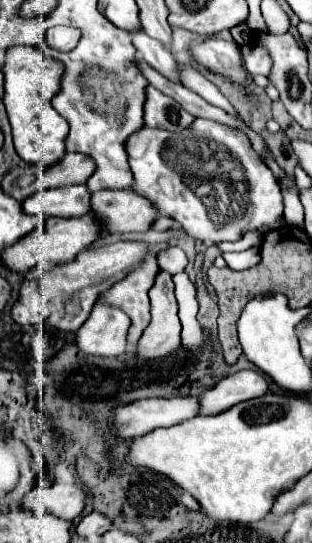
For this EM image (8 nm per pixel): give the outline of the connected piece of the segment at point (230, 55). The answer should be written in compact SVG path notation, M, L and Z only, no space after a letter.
M198 39L190 45L192 57L198 65L230 77L234 83L242 83L246 79L246 73L242 71L242 53L234 43L228 43L224 39Z

